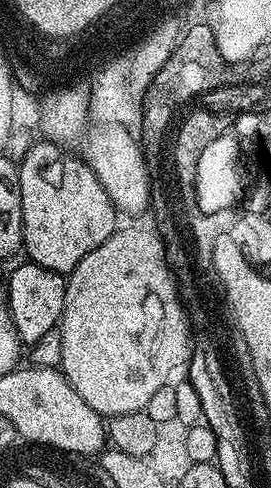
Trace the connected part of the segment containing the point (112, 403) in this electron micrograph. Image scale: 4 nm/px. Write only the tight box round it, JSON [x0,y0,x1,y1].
[60,228,191,420]

